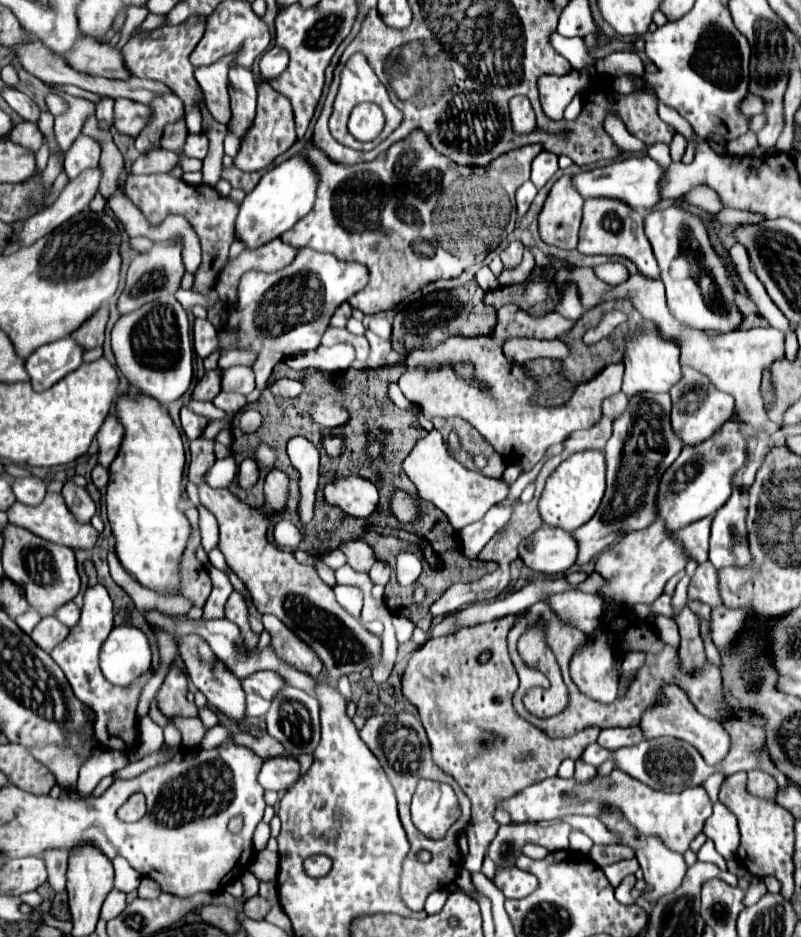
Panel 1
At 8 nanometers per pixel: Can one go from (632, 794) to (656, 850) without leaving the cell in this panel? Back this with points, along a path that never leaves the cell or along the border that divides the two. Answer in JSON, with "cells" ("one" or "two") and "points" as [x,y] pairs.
{"cells":"two","points":[[607,806],[618,808],[623,812],[625,818],[630,820],[641,832],[660,836],[660,839],[663,839],[664,843],[672,851],[682,854]]}

